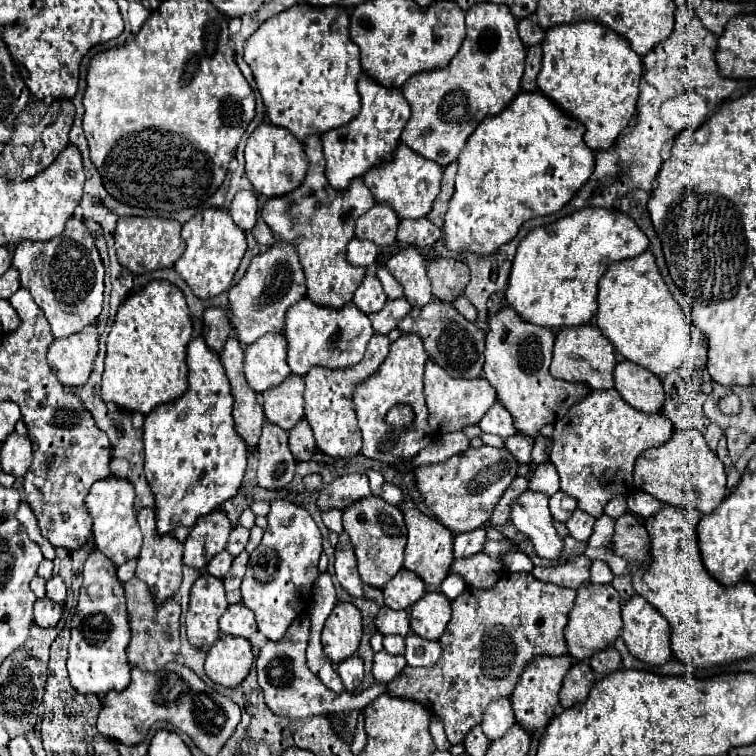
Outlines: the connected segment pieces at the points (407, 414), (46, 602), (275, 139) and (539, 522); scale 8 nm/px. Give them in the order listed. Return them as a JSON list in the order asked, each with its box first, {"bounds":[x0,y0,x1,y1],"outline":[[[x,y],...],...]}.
[{"bounds":[386,406,414,428],"outline":[[[394,406],[388,416],[386,416],[386,422],[390,426],[398,426],[398,428],[404,428],[404,426],[410,426],[414,420],[414,414],[408,406]]]},{"bounds":[34,598,62,628],"outline":[[[42,598],[42,600],[36,600],[34,604],[34,622],[42,628],[50,628],[50,626],[56,626],[58,620],[62,616],[62,606],[52,602],[50,598]]]},{"bounds":[244,124,308,198],"outline":[[[260,124],[246,142],[246,168],[244,174],[252,182],[254,190],[266,198],[276,198],[294,192],[306,178],[308,158],[302,144],[280,126]]]},{"bounds":[510,490,564,560],"outline":[[[526,490],[516,498],[510,512],[510,522],[524,532],[540,558],[562,560],[564,540],[552,526],[552,514],[548,510],[548,496],[542,492]]]}]

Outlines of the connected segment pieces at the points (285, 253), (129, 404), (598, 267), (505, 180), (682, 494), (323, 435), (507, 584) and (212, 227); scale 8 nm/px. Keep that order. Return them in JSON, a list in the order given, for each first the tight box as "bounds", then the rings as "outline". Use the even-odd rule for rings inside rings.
[{"bounds":[228,240,306,344],"outline":[[[278,240],[266,252],[254,256],[246,274],[228,292],[234,338],[240,344],[252,344],[264,334],[282,332],[284,314],[292,304],[300,302],[298,296],[300,294],[304,296],[304,288],[306,288],[306,276],[304,276],[298,252],[290,242]]]},{"bounds":[100,280,192,414],"outline":[[[154,280],[138,294],[126,298],[116,314],[116,322],[106,340],[106,370],[102,376],[100,396],[104,402],[112,402],[122,410],[150,414],[156,406],[178,400],[188,388],[186,346],[192,338],[192,320],[184,294],[166,280]]]},{"bounds":[506,208,648,330],"outline":[[[582,208],[554,224],[534,228],[518,246],[516,256],[512,260],[506,304],[518,312],[526,322],[546,326],[550,330],[560,330],[564,326],[588,324],[596,316],[596,286],[602,274],[610,264],[640,256],[648,248],[646,234],[636,226],[636,222],[618,210],[606,208]]]},{"bounds":[442,92,594,256],"outline":[[[520,92],[500,114],[484,118],[458,156],[456,188],[442,226],[444,244],[454,252],[490,256],[510,242],[524,222],[558,212],[588,182],[594,170],[594,152],[586,148],[582,134],[582,124],[566,116],[540,92]]]},{"bounds":[634,430,726,514],"outline":[[[676,430],[672,440],[666,442],[664,446],[650,448],[646,450],[638,460],[636,460],[636,470],[634,470],[634,486],[640,492],[648,492],[654,498],[672,504],[676,508],[686,508],[686,510],[700,510],[700,514],[712,514],[718,504],[726,496],[726,472],[716,456],[712,452],[702,436],[700,430]],[[688,482],[694,482],[698,486],[698,494],[692,496],[686,492]]]},{"bounds":[304,334,390,458],"outline":[[[374,334],[366,346],[366,354],[364,354],[360,364],[356,364],[352,368],[342,368],[342,370],[312,368],[306,374],[306,378],[304,378],[304,382],[306,382],[306,390],[304,390],[306,416],[304,418],[310,422],[318,450],[322,450],[324,454],[328,454],[332,458],[352,458],[360,452],[362,438],[360,438],[360,428],[356,422],[352,392],[354,392],[356,384],[364,382],[366,378],[370,378],[380,368],[380,364],[388,356],[388,348],[390,348],[388,336]]]},{"bounds":[388,572,576,744],"outline":[[[504,572],[502,578],[490,590],[478,590],[468,586],[452,602],[452,618],[440,638],[442,658],[430,668],[406,666],[396,680],[388,684],[388,694],[398,698],[410,698],[422,702],[434,716],[444,722],[444,730],[450,744],[460,744],[470,728],[482,722],[486,706],[498,698],[512,696],[524,668],[536,656],[566,656],[564,626],[574,606],[576,590],[542,582],[528,572]]]},{"bounds":[174,208,246,298],"outline":[[[210,208],[192,216],[182,226],[182,240],[186,242],[186,252],[174,264],[174,270],[186,280],[198,298],[212,298],[230,288],[230,282],[240,266],[246,252],[246,234],[234,224],[230,212]]]}]

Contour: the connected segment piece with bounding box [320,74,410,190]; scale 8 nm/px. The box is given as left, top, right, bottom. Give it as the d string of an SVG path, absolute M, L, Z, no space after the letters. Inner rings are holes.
M362 74L362 78L358 80L358 94L360 94L360 104L362 104L360 114L348 124L322 134L320 138L322 148L324 148L324 158L326 158L326 178L334 190L346 190L354 178L362 178L370 168L390 160L396 146L400 144L400 134L410 118L410 106L398 88L384 88L372 78L368 78L366 74Z

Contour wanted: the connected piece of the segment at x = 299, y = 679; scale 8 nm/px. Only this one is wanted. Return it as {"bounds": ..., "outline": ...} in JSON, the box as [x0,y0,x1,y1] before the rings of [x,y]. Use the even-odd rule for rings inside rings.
{"bounds":[256,616,350,718],"outline":[[[300,616],[286,630],[282,640],[266,642],[256,660],[258,684],[264,690],[266,704],[270,710],[284,718],[312,718],[316,714],[332,714],[332,712],[348,712],[350,710],[350,694],[334,694],[330,688],[322,684],[322,680],[312,674],[306,666],[306,646],[310,636],[310,620],[308,616]]]}

